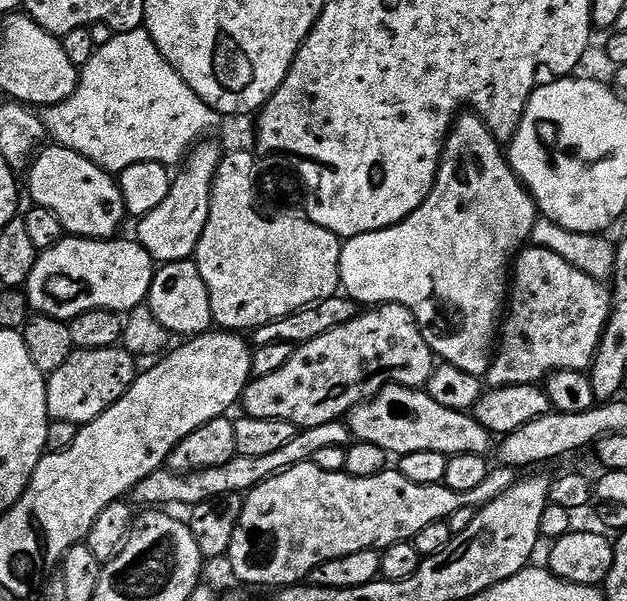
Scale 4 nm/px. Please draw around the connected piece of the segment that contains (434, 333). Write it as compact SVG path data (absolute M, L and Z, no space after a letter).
M473 112L459 113L446 135L438 175L424 204L397 226L343 241L341 289L345 297L366 308L383 304L408 308L418 321L424 340L428 340L428 348L432 348L442 362L482 378L490 370L490 359L496 349L500 315L508 298L508 271L512 259L523 249L535 221L534 199L514 173L503 147L486 127L485 120Z

